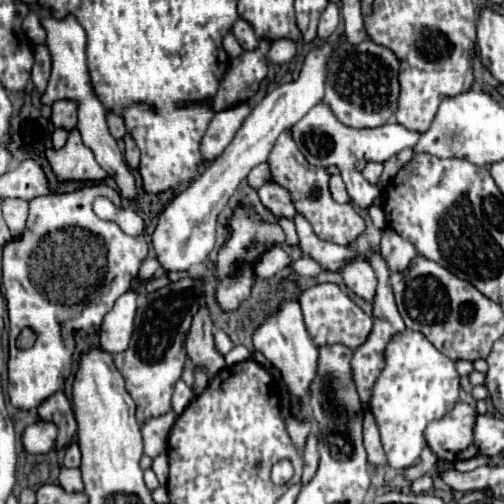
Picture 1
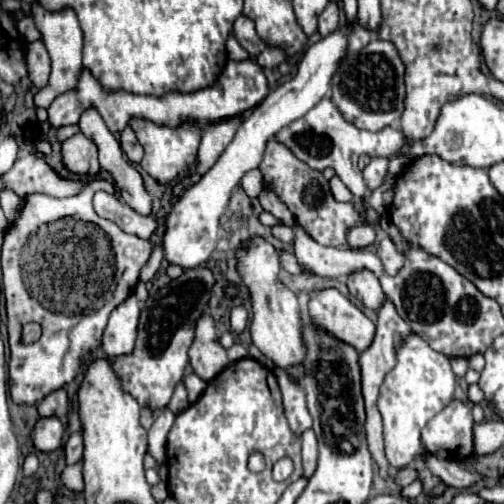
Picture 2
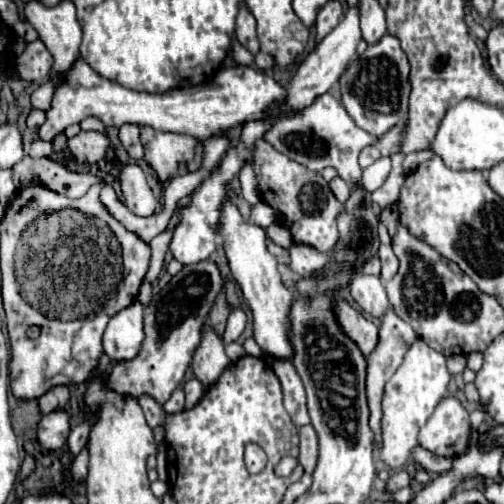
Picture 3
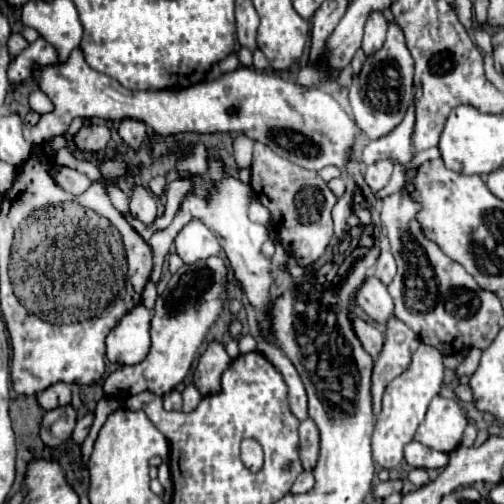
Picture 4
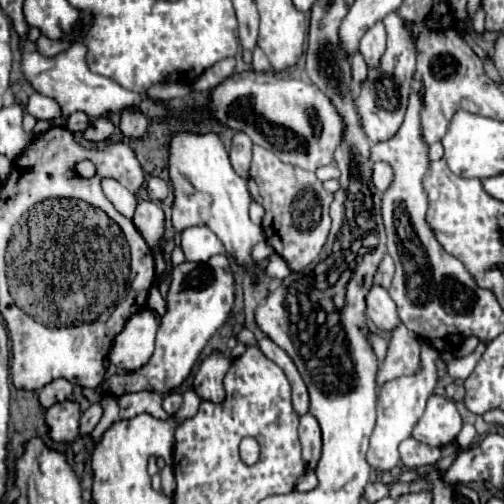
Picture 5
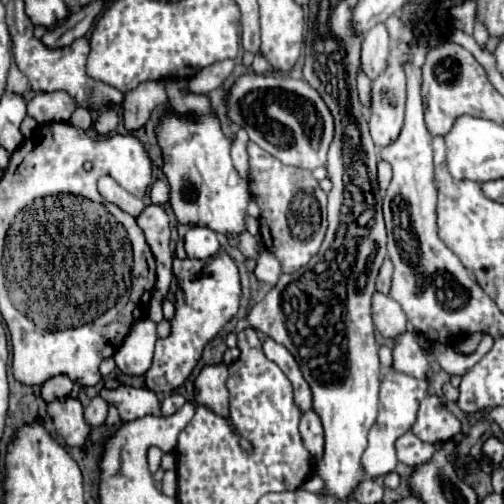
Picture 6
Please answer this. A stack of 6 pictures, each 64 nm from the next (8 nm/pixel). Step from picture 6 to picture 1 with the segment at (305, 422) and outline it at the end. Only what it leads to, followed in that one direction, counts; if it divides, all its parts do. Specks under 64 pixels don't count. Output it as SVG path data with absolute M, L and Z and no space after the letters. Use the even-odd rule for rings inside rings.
M310 434L310 436L308 436L308 444L306 444L306 448L304 448L304 474L302 474L302 486L306 486L306 484L314 478L316 470L318 470L320 454L318 454L318 446L316 446L316 444L318 444L316 438Z

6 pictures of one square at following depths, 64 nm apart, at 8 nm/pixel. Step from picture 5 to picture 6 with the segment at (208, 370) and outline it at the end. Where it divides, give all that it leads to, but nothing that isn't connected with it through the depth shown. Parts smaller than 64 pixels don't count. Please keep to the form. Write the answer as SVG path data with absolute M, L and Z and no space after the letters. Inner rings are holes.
M224 362L204 366L194 382L194 400L212 412L228 414L228 390L226 390L228 366Z

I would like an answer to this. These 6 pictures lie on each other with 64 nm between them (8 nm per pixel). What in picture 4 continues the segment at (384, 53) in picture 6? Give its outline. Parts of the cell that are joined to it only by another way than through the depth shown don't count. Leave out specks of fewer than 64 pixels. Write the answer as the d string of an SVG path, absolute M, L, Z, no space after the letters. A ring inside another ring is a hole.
M380 10L370 12L370 16L364 24L364 40L362 40L362 48L366 54L376 52L384 44L386 30L388 30L388 22L386 22L384 14Z

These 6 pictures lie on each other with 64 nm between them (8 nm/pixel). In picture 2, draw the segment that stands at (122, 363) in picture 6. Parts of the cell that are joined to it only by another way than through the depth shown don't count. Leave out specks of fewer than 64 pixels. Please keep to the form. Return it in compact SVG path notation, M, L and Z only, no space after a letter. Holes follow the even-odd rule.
M134 294L112 310L102 336L102 348L108 356L122 356L132 352L132 344L136 340L138 316L140 308L138 298Z

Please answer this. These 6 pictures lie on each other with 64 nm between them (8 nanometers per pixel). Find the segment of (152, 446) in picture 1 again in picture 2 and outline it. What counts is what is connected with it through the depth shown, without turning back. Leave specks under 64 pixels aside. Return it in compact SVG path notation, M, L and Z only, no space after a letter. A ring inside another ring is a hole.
M162 410L156 414L154 424L147 431L148 436L148 454L154 456L154 460L160 464L160 460L166 458L166 443L168 432L174 424L176 414L172 410Z

